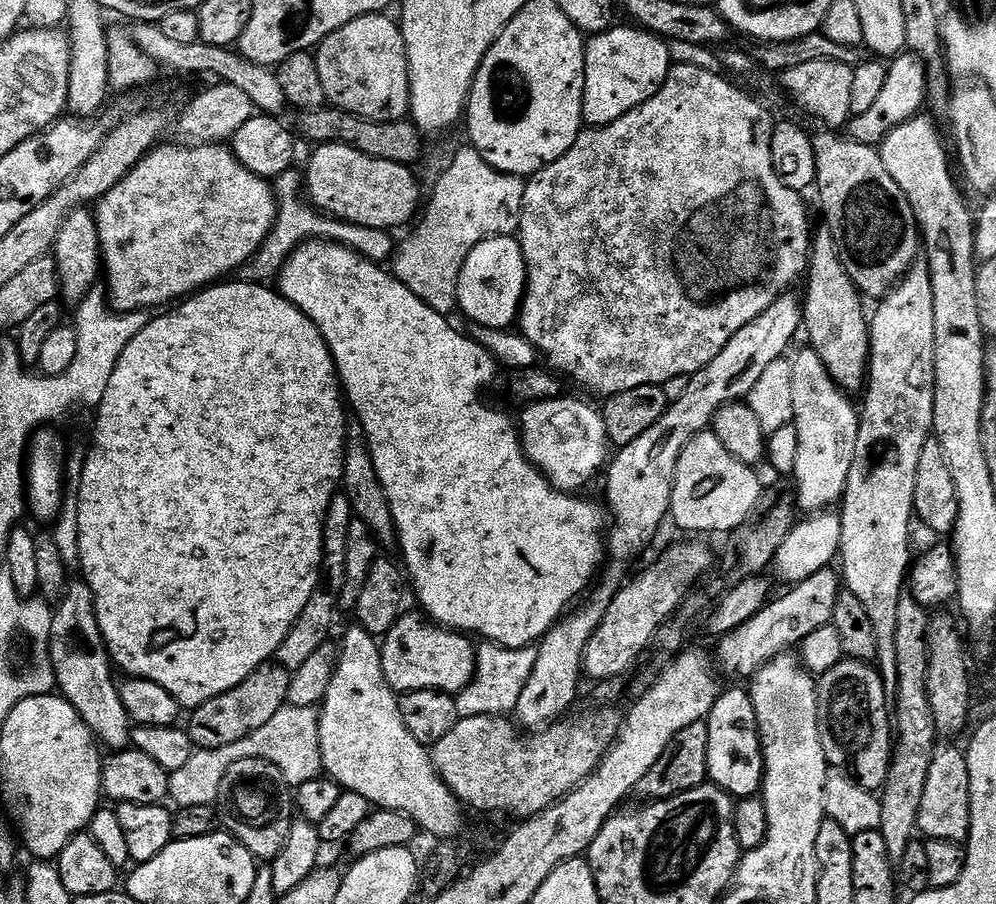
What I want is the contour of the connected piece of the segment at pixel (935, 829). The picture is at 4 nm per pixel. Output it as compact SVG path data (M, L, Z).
M952 742L937 743L932 751L930 770L926 774L926 784L922 790L922 804L918 806L916 815L919 835L928 840L945 840L951 844L963 845L968 839L969 818L970 778L967 755L961 749L959 752Z

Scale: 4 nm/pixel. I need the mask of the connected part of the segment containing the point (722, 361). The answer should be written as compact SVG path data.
M792 294L780 296L762 314L758 314L754 322L742 326L742 330L726 342L714 362L688 377L682 398L671 401L662 418L658 418L646 434L634 438L634 442L611 457L606 468L608 481L604 484L604 492L608 495L606 508L611 523L612 520L616 523L613 528L611 525L606 536L606 552L611 559L613 556L616 560L632 560L655 538L660 523L672 510L672 479L686 442L693 440L699 432L709 431L714 414L718 414L720 408L747 398L758 378L762 378L766 366L785 355L784 351L791 346L796 331L799 333L801 328L801 301L797 297L795 300Z

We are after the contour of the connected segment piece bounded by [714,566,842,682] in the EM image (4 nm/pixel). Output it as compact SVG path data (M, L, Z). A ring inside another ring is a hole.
M832 566L818 570L818 574L810 574L810 578L791 585L785 591L788 592L785 596L780 596L777 600L775 597L765 604L761 612L750 618L750 622L719 637L720 645L716 648L716 656L714 655L719 671L744 680L740 682L751 681L763 664L768 664L773 657L791 649L788 648L791 644L803 645L804 640L814 634L814 630L829 627L832 623L834 602L841 591L841 577Z

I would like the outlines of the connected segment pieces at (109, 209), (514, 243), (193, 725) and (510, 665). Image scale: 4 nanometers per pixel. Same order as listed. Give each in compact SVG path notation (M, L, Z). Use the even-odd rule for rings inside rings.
M223 143L184 147L188 148L175 148L172 144L153 148L95 205L102 272L106 280L108 276L106 300L113 312L163 309L231 277L228 275L235 268L243 269L255 256L274 226L273 185L265 177L246 170L231 147Z
M495 236L486 242L478 242L478 246L474 246L474 250L470 250L456 283L459 311L461 313L464 311L473 320L471 323L481 328L511 329L517 323L520 315L520 302L524 299L524 285L527 282L528 271L524 265L520 241L516 236Z
M275 662L263 664L246 682L238 682L234 690L226 690L226 694L218 694L218 698L210 698L210 702L191 709L186 731L193 749L218 750L222 746L234 746L234 742L242 742L242 738L254 734L254 730L262 730L278 710L286 707L292 675Z
M491 642L477 647L475 676L455 695L455 709L460 719L466 717L499 716L513 713L526 681L534 668L537 650L531 648L502 648Z

